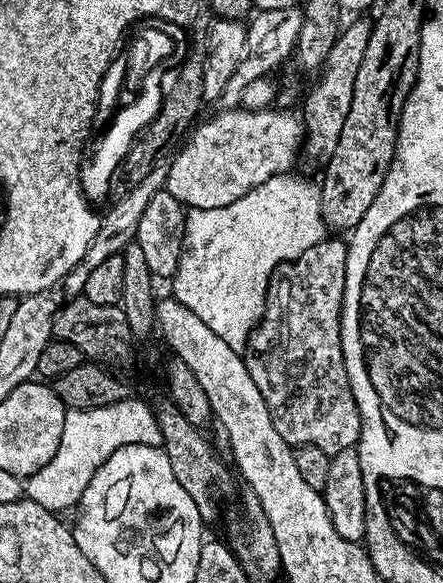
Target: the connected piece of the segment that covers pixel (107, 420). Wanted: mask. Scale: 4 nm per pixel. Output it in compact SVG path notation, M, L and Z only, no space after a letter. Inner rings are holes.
M129 397L115 404L104 405L103 408L67 410L64 433L60 433L60 445L56 445L52 461L48 461L44 469L36 469L36 473L25 480L25 498L55 513L63 513L69 507L70 510L77 508L78 502L84 497L84 489L88 489L88 481L92 481L96 469L100 469L100 465L104 465L104 461L112 457L116 449L124 445L162 447L162 431L158 428L151 404L133 401Z

